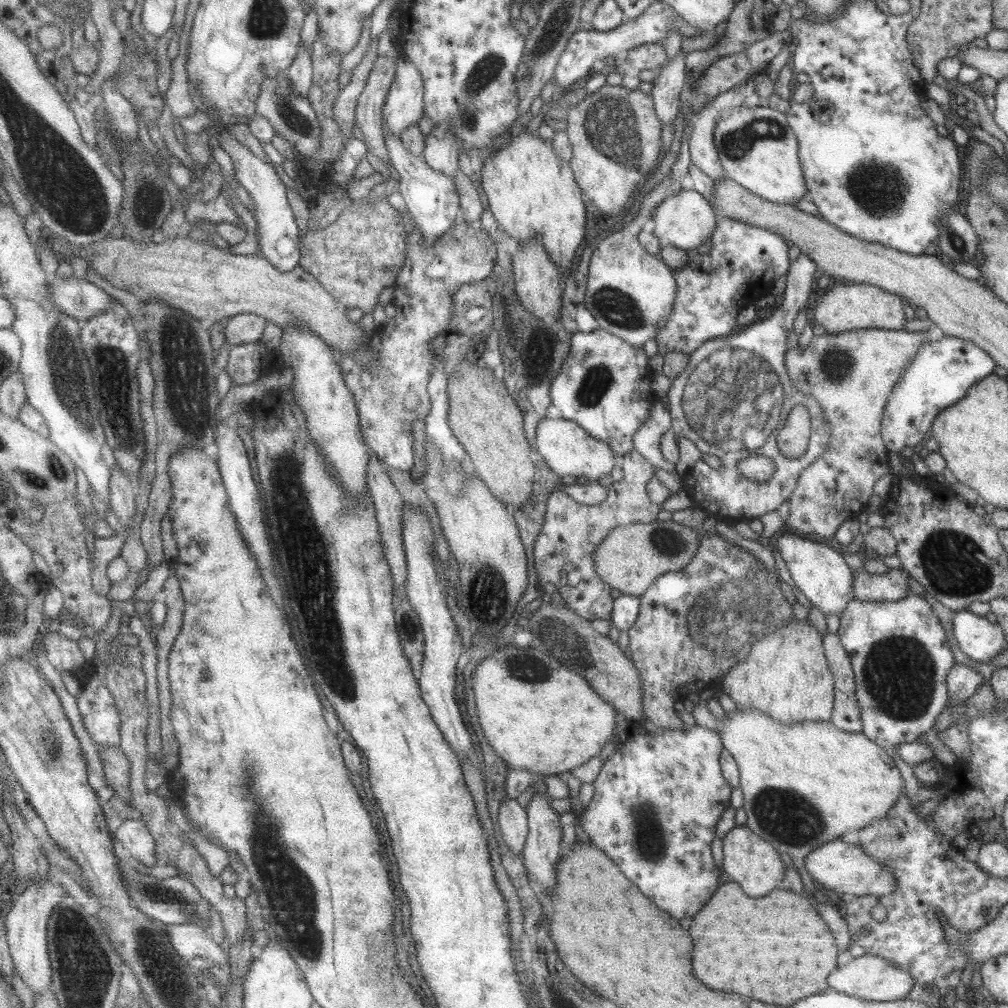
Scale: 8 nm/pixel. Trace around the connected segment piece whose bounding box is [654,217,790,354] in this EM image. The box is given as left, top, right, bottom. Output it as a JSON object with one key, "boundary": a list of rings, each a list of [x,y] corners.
{"boundary":[[[727,217],[715,221],[714,231],[708,240],[709,252],[689,257],[687,268],[673,269],[675,278],[675,298],[671,316],[665,325],[654,332],[658,346],[666,346],[667,351],[679,351],[683,354],[693,352],[702,342],[733,334],[737,330],[735,317],[738,312],[753,304],[756,300],[771,292],[773,280],[785,277],[789,269],[787,252],[789,245],[773,232],[751,226]]]}

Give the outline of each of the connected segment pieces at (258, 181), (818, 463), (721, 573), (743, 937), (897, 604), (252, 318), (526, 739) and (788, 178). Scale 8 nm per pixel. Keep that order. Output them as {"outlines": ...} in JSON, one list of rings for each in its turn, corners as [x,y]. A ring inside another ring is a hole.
{"outlines":[[[[219,117],[211,118],[215,126],[210,130],[216,130],[216,136],[220,144],[219,149],[227,152],[230,161],[233,162],[235,178],[238,179],[242,186],[249,192],[255,209],[255,219],[259,226],[258,235],[260,237],[260,248],[262,256],[274,265],[279,272],[291,272],[301,264],[302,254],[299,250],[301,238],[299,238],[299,226],[293,214],[293,208],[287,200],[287,187],[271,163],[257,156],[246,144],[239,142],[232,135],[231,125],[227,120],[221,120]],[[216,122],[223,123],[223,127],[216,129]]],[[[857,329],[847,332],[839,332],[835,334],[823,334],[814,336],[811,339],[807,347],[789,347],[785,351],[785,368],[788,374],[788,378],[792,385],[803,395],[811,395],[817,403],[820,404],[822,411],[824,412],[824,418],[827,423],[830,424],[830,437],[828,440],[827,448],[810,464],[807,465],[800,473],[793,487],[791,494],[789,495],[789,518],[783,522],[780,532],[801,532],[801,534],[817,534],[823,538],[829,538],[834,536],[835,529],[840,526],[841,523],[846,520],[857,519],[860,512],[863,512],[867,506],[867,500],[871,496],[873,490],[873,484],[882,475],[890,472],[888,465],[888,450],[883,444],[880,435],[880,424],[887,402],[888,396],[891,394],[893,387],[899,381],[899,377],[903,374],[903,369],[915,358],[915,353],[923,346],[929,339],[925,331],[921,332],[909,332],[903,329],[897,330],[879,330],[879,329]]],[[[711,532],[703,534],[697,550],[691,557],[691,560],[679,571],[669,571],[656,577],[656,579],[647,587],[647,590],[639,597],[640,607],[638,610],[638,618],[633,626],[628,628],[628,646],[631,651],[631,657],[634,667],[638,669],[638,675],[641,676],[642,689],[642,710],[645,718],[659,726],[659,728],[669,728],[669,730],[677,730],[683,727],[683,722],[676,716],[673,703],[688,693],[707,694],[712,689],[711,684],[716,676],[723,676],[728,668],[734,667],[738,661],[742,661],[748,653],[750,644],[755,644],[766,633],[775,632],[776,627],[787,625],[792,621],[793,613],[791,613],[791,605],[785,601],[781,595],[779,581],[777,576],[769,573],[751,553],[741,549],[735,543],[728,543],[718,534]]],[[[721,882],[707,904],[691,920],[689,936],[693,938],[693,976],[709,988],[785,1007],[803,996],[823,992],[828,986],[825,982],[827,974],[836,969],[837,948],[825,922],[817,916],[811,902],[807,902],[806,895],[801,894],[775,887],[763,898],[749,898],[736,882]]],[[[913,593],[901,600],[871,602],[851,599],[838,614],[837,634],[840,645],[848,654],[854,678],[854,695],[858,701],[861,734],[883,750],[910,741],[934,728],[937,717],[943,709],[951,716],[951,724],[963,722],[962,704],[947,704],[945,677],[955,664],[953,655],[943,635],[939,619],[933,615],[929,603]]],[[[243,314],[229,318],[225,328],[226,341],[232,346],[245,343],[259,345],[268,320],[259,314]]],[[[530,647],[497,648],[485,657],[472,676],[481,727],[497,755],[515,770],[528,770],[535,775],[557,776],[571,772],[589,758],[597,756],[616,728],[614,707],[594,692],[579,673],[561,664],[549,653]]],[[[759,104],[756,107],[736,106],[735,111],[716,123],[712,137],[724,176],[734,180],[749,192],[772,203],[793,206],[794,202],[806,193],[805,181],[797,158],[797,141],[783,113]]]]}

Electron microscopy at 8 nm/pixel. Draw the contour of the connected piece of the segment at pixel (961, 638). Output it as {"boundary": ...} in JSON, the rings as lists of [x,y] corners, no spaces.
{"boundary":[[[963,609],[954,611],[952,634],[963,654],[977,662],[989,662],[1006,648],[1002,630],[993,618],[975,615]]]}

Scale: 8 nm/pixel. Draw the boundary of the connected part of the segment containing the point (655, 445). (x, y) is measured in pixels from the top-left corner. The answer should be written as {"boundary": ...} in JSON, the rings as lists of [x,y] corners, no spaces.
{"boundary":[[[653,398],[647,418],[643,421],[642,426],[638,428],[633,436],[633,450],[637,451],[647,462],[650,462],[652,466],[659,467],[667,472],[675,474],[676,479],[677,474],[675,472],[675,465],[667,462],[660,451],[661,435],[670,429],[670,426],[670,412],[663,407],[662,398]]]}

